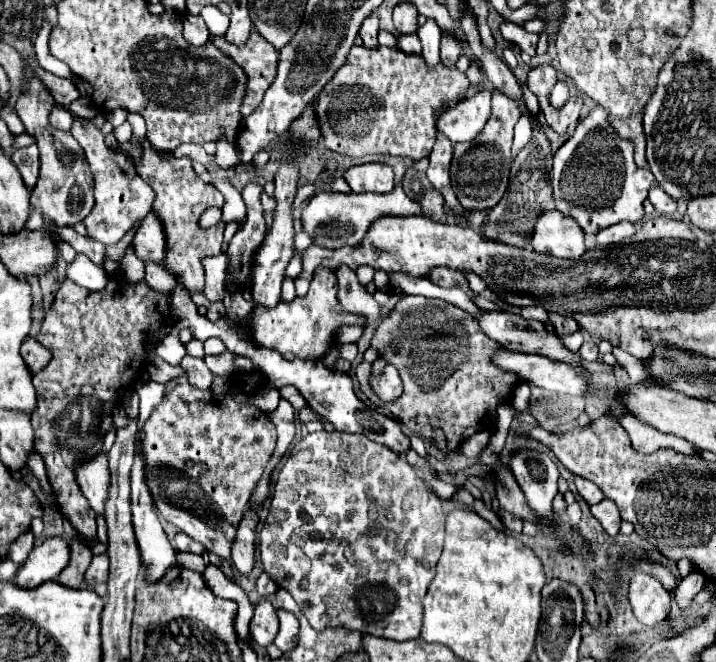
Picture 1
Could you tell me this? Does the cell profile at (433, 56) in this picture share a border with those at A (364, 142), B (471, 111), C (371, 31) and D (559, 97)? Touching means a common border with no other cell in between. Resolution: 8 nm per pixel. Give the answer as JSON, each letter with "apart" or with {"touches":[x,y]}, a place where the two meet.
{"A":{"touches":[426,64]},"B":"apart","C":"apart","D":"apart"}

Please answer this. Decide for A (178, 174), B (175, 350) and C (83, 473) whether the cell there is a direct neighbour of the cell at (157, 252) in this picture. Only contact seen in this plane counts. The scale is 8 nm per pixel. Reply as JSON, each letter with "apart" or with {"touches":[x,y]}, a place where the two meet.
{"A":{"touches":[163,228]},"B":"apart","C":"apart"}

